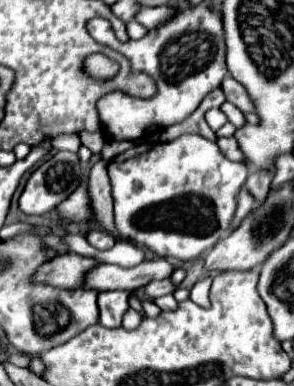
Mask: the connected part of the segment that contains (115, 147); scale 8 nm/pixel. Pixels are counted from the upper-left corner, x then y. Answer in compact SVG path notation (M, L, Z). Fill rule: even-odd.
M106 141L105 147L103 147L103 151L101 151L101 157L107 159L107 161L111 161L111 159L114 159L117 155L127 151L127 149L130 149L131 147L131 141Z

